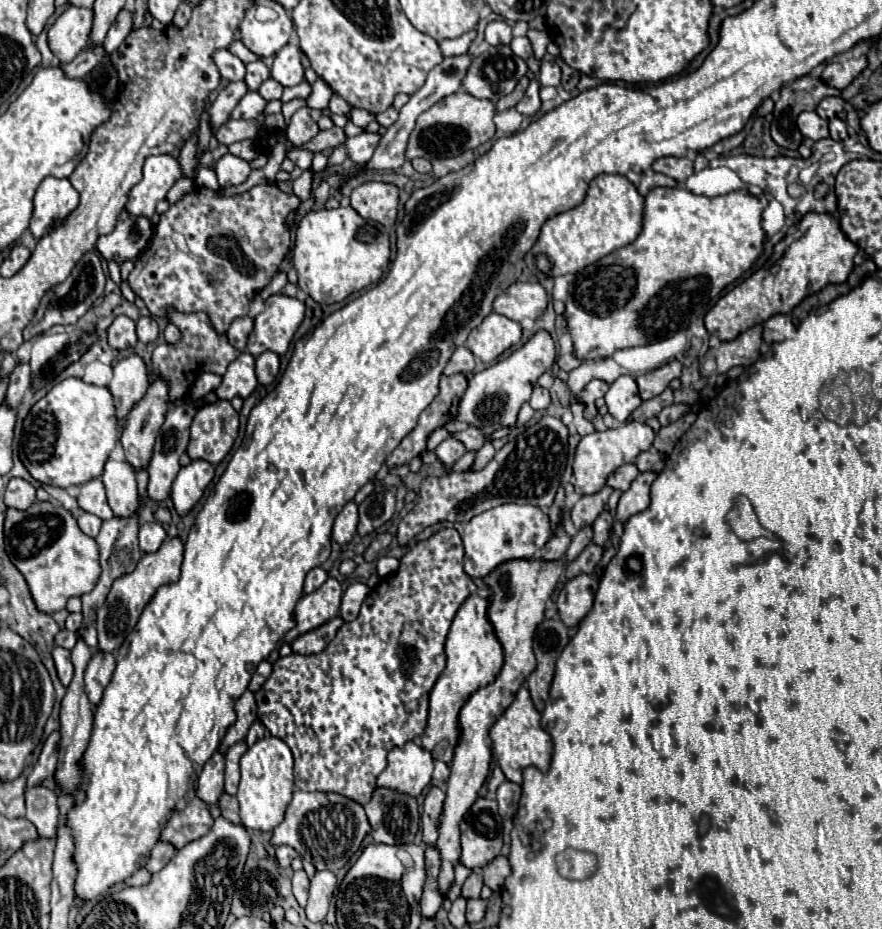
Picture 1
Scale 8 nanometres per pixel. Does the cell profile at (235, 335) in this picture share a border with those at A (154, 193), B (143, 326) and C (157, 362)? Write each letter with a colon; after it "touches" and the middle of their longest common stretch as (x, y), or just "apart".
A: apart
B: apart
C: touches (232, 343)

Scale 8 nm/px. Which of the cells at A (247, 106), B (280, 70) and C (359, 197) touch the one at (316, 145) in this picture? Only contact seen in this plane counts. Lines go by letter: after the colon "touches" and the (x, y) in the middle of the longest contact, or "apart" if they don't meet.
A: apart
B: apart
C: apart

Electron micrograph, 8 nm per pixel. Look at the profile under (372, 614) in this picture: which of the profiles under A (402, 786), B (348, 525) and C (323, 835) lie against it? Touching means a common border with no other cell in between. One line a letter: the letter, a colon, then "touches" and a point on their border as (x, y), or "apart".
A: touches (386, 759)
B: apart
C: touches (333, 792)

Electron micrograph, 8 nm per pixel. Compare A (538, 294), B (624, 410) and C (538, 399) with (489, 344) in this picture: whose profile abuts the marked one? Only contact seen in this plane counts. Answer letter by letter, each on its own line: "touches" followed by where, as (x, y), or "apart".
A: touches (507, 317)
B: apart
C: apart

